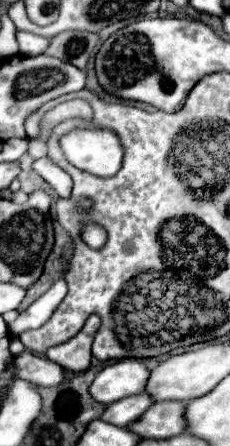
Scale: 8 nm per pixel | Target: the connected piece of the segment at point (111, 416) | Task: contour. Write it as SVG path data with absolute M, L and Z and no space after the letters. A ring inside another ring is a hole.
M145 392L135 394L135 396L127 396L125 400L119 400L119 402L113 402L109 406L105 406L105 410L101 414L101 420L109 422L113 426L125 428L129 422L137 420L151 404L153 404L153 400L147 398Z

